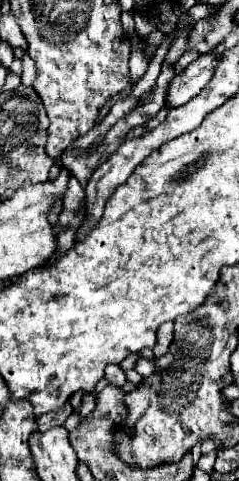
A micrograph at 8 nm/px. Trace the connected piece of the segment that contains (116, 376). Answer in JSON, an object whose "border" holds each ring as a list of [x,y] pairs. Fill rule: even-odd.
{"border":[[[111,365],[111,367],[107,367],[105,377],[107,377],[109,383],[117,383],[117,385],[125,385],[125,383],[127,383],[125,371],[123,371],[119,365]]]}

